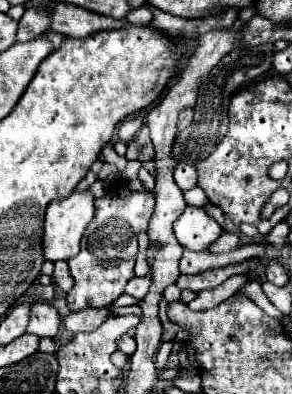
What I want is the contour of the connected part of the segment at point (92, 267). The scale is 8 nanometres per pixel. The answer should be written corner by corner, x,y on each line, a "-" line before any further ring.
123,183
111,185
105,197
95,201
95,219
81,239
81,251
67,261
71,277
75,279
73,289
67,293
67,307
71,311
109,307
123,293
127,281
133,277
133,265
139,251
135,235
147,229
151,213
153,193
135,193

